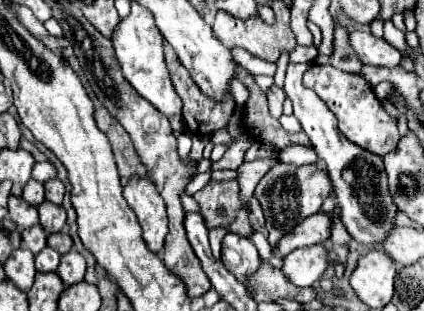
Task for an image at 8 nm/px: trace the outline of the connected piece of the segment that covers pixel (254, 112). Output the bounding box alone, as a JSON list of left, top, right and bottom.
[238,69,308,149]

